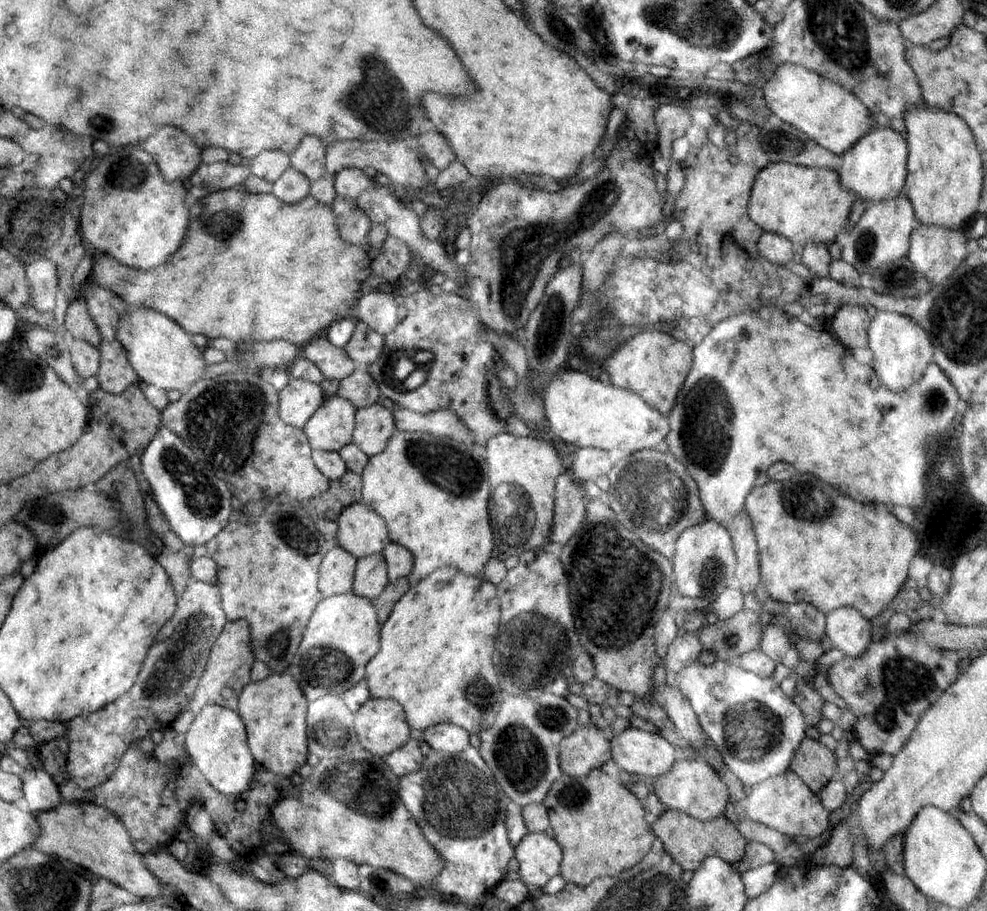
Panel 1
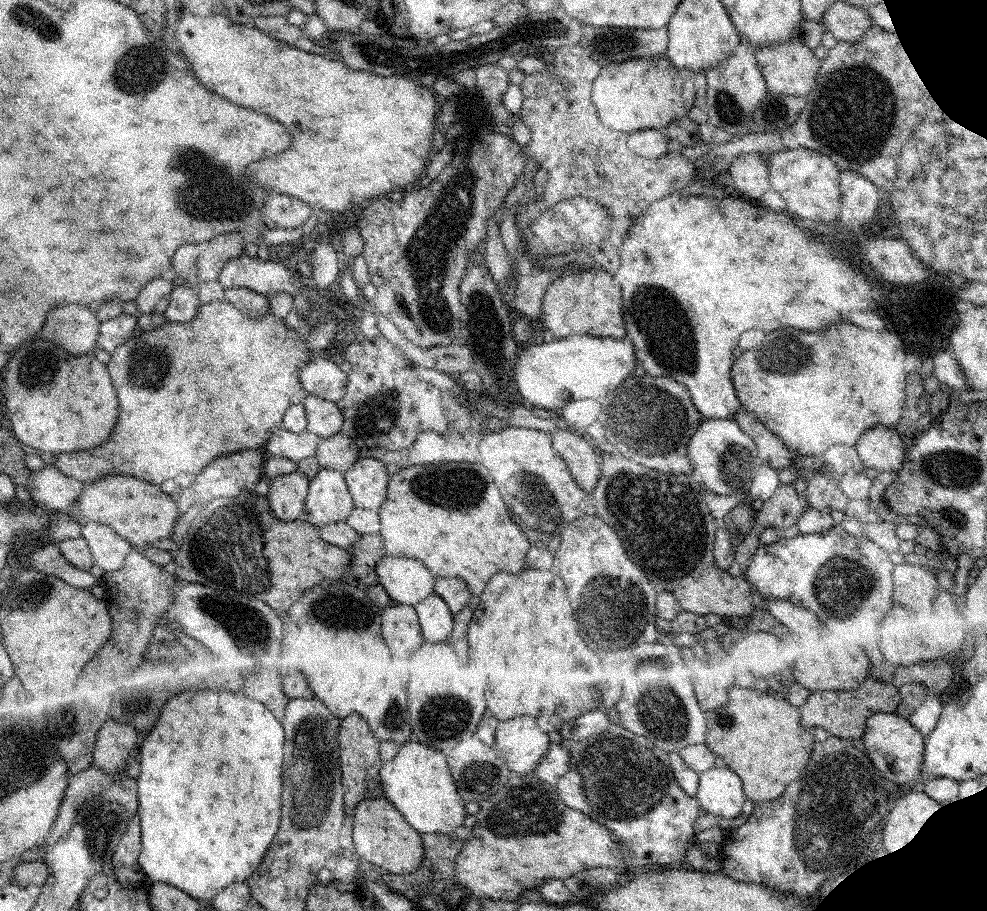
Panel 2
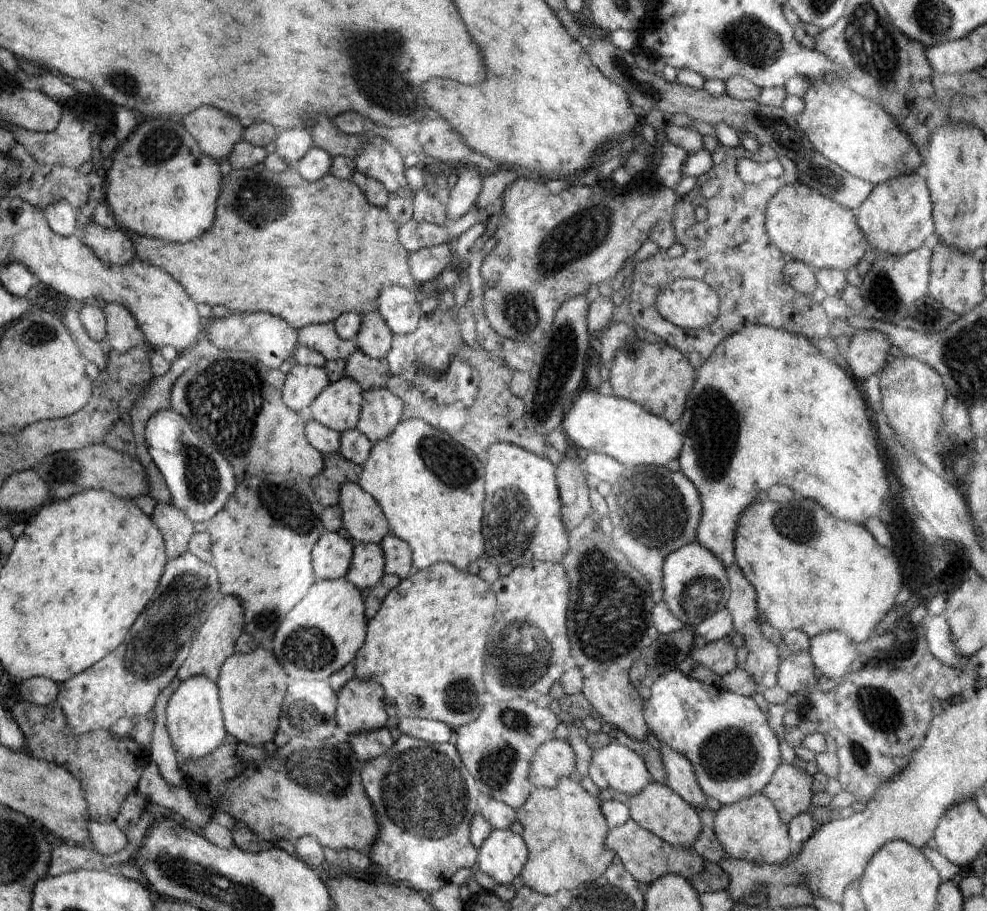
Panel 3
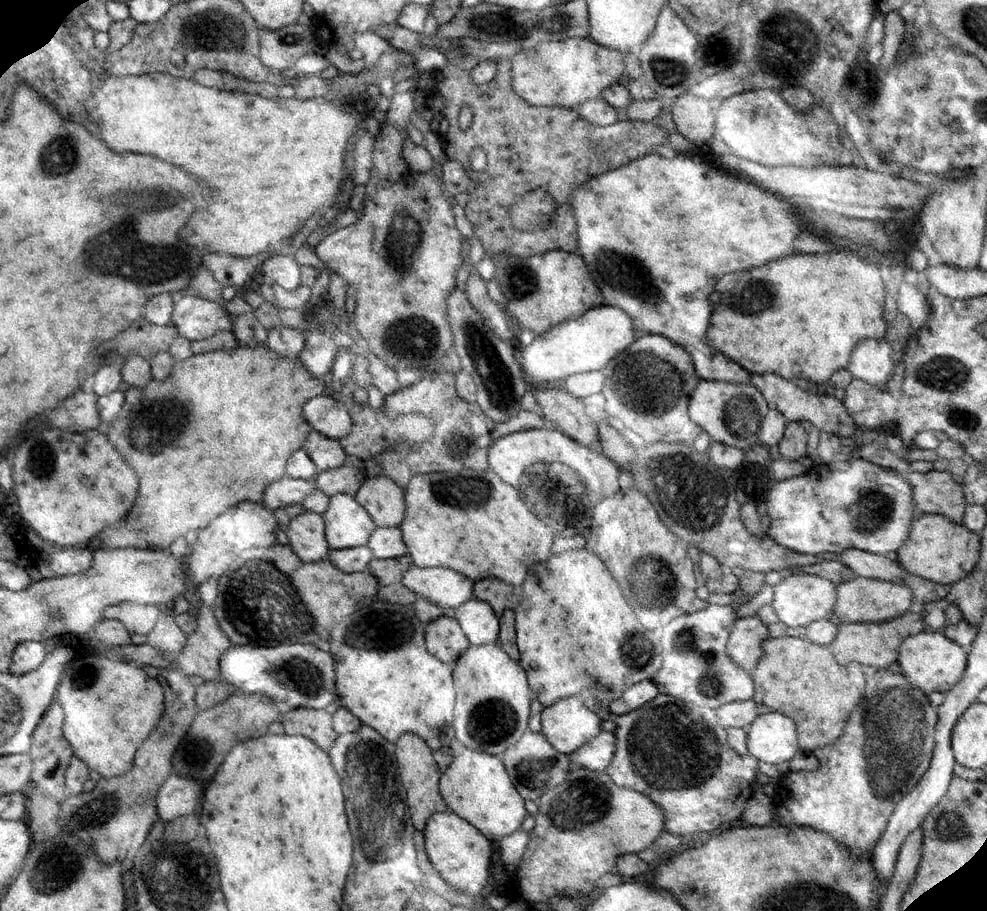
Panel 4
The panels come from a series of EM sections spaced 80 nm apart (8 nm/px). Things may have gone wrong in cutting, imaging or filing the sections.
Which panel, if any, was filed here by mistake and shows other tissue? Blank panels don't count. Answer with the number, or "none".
none

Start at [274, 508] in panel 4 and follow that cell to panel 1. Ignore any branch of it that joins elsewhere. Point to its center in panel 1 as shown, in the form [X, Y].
[334, 364]

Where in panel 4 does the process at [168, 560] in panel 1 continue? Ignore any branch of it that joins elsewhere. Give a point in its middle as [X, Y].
[315, 723]

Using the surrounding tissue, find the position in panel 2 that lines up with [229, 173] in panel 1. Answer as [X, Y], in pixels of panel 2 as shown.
[124, 323]

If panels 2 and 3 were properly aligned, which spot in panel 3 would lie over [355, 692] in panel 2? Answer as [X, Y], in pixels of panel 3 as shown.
[245, 581]

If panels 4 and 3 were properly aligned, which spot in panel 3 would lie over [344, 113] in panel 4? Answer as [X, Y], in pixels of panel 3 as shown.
[621, 104]

